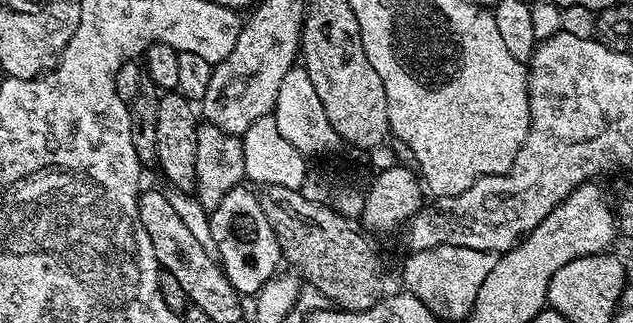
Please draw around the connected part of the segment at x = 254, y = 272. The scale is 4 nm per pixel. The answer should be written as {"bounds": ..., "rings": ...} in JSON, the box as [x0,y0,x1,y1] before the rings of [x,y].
{"bounds":[210,185,281,297],"rings":[[[247,185],[229,189],[221,205],[210,212],[213,239],[219,249],[217,257],[233,289],[243,297],[258,295],[261,288],[275,278],[281,264],[279,242],[273,233],[273,225],[269,225],[269,217],[265,217],[261,209],[258,194],[250,189]]]}

